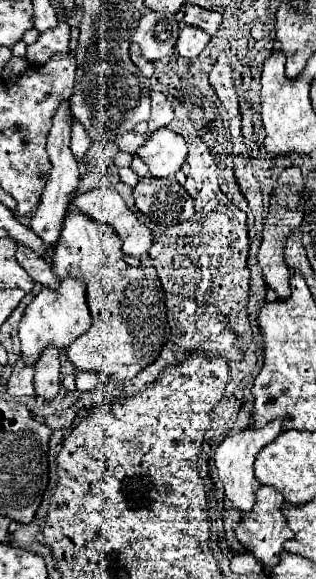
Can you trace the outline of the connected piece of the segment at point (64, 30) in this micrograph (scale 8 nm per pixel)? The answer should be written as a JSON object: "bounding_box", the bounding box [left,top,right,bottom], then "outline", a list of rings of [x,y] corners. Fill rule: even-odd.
{"bounding_box":[26,23,70,65],"outline":[[[58,23],[54,29],[44,31],[36,43],[28,45],[26,59],[32,65],[44,65],[54,53],[66,53],[70,39],[70,27],[66,23]]]}

